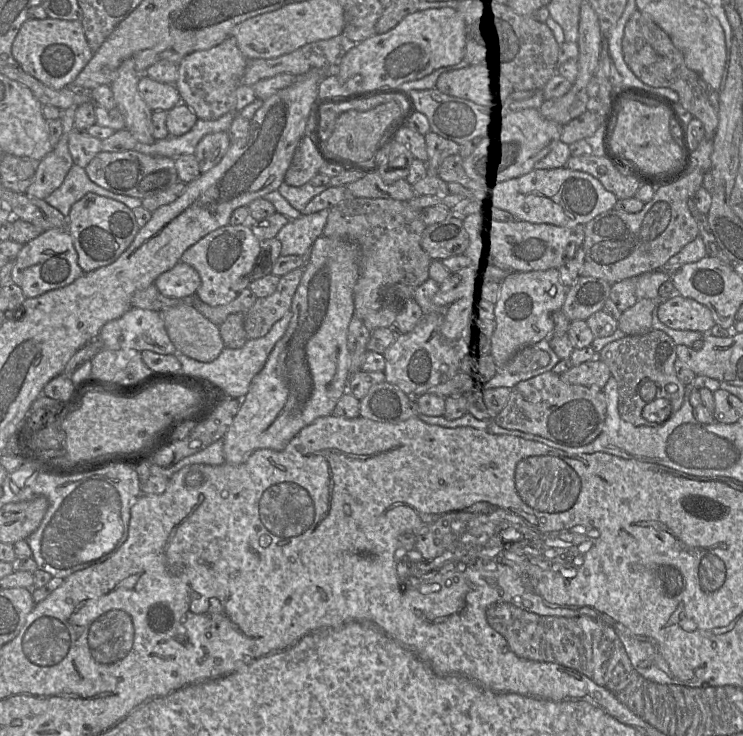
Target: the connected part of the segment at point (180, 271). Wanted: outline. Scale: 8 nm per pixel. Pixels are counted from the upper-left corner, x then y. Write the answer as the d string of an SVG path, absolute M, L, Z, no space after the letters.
M179 261L172 269L160 274L153 284L162 295L183 300L195 295L201 278L192 266Z

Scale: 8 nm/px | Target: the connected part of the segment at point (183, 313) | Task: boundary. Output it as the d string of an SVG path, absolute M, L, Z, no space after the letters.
M183 301L161 311L167 334L177 351L199 362L214 361L225 348L219 326Z

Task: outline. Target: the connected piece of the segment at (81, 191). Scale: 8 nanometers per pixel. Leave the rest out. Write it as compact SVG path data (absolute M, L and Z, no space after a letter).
M73 164L67 173L63 183L45 198L45 201L68 217L72 205L87 193L95 193L100 196L114 199L125 204L130 209L141 206L140 198L116 194L106 190L88 177L84 168Z

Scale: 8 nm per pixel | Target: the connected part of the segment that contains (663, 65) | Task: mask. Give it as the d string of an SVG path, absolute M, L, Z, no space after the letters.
M638 9L625 25L622 52L626 64L641 82L674 91L678 95L678 103L702 123L705 138L713 139L718 126L718 92L712 90L696 72L685 65L682 53L673 45L669 36Z

